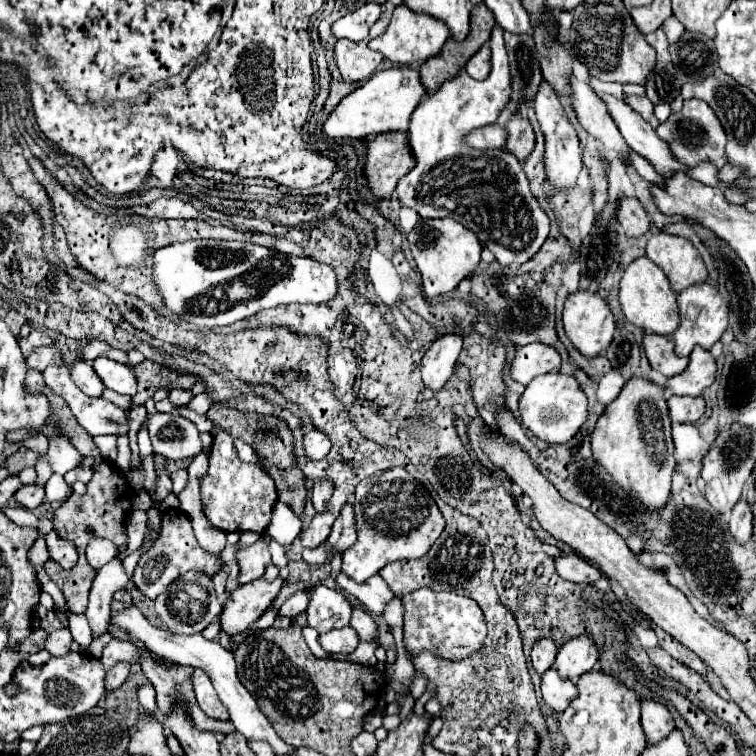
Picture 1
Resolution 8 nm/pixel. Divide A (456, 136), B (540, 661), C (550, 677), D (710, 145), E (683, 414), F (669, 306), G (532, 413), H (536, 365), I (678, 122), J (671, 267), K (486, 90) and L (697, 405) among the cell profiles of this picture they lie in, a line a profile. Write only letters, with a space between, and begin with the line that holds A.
A K
B
C
D I
E L
F
G
H
J

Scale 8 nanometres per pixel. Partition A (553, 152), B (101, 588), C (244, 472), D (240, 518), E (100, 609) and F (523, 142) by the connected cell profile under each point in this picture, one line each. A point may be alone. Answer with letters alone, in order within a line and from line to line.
A
B E
C D
F

